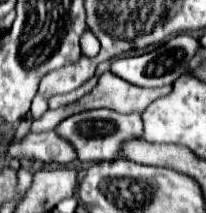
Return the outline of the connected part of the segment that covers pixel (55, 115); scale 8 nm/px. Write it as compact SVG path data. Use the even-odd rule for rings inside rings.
M104 72L104 74L98 78L98 84L96 84L96 88L94 88L90 94L86 94L84 98L80 98L80 100L74 102L74 104L62 106L62 108L58 108L58 110L48 110L40 120L32 122L32 130L34 130L34 132L54 130L54 128L56 128L62 120L66 120L68 116L78 114L78 112L84 112L84 110L94 110L94 108L110 108L110 110L118 110L118 112L122 112L122 114L144 112L144 110L150 106L150 102L154 102L154 100L160 98L160 96L166 96L170 90L172 90L172 86L140 88L140 86L134 86L134 84L130 84L130 82L122 80L122 78L118 78L118 76L112 74L112 72Z

